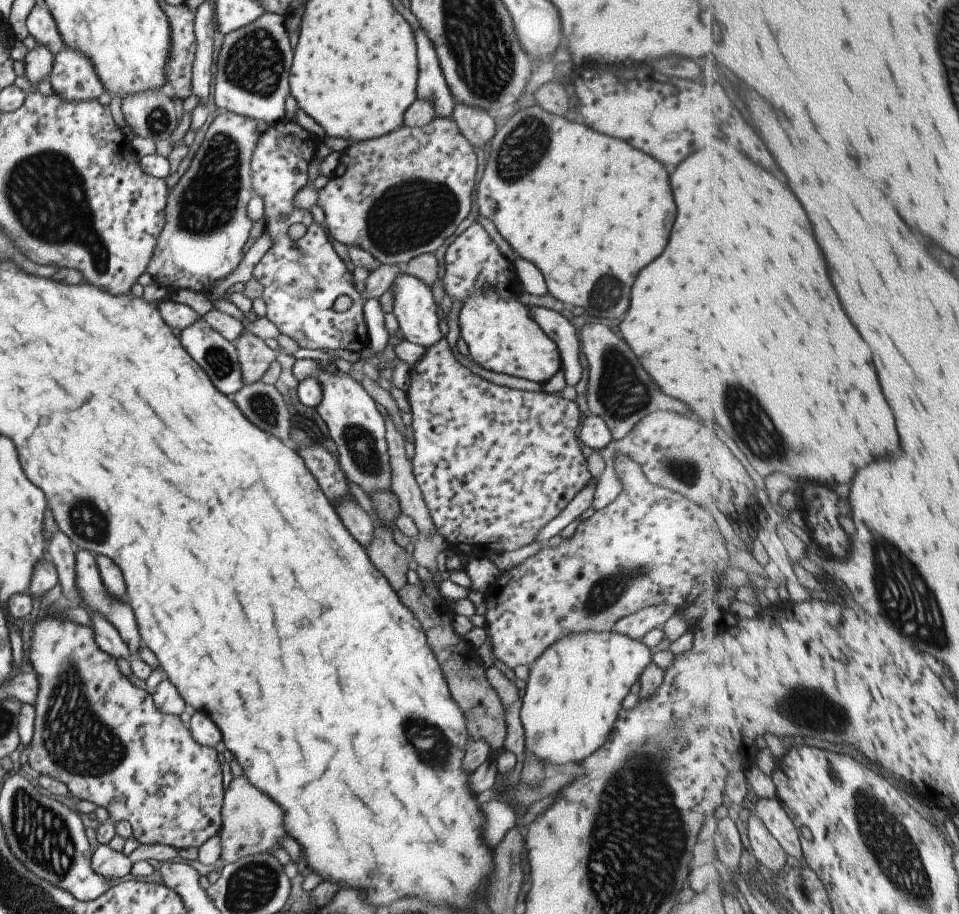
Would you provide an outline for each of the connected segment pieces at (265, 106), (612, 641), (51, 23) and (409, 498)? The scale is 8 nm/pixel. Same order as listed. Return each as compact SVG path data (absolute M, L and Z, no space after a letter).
M266 13L254 22L224 37L216 64L214 102L222 111L264 120L269 125L285 119L284 100L290 93L289 76L293 64L286 16Z
M612 630L560 638L529 667L520 710L526 750L545 766L580 764L606 744L621 713L622 700L652 660L653 654L640 639Z
M34 5L32 12L28 14L27 29L38 44L48 46L52 56L56 56L62 47L65 46L63 38L58 32L54 18L48 10L48 7Z
M390 415L385 420L388 458L390 458L391 490L398 496L401 510L414 520L420 534L436 534L436 526L426 508L420 487L413 474L413 466L404 450L404 438L394 426Z

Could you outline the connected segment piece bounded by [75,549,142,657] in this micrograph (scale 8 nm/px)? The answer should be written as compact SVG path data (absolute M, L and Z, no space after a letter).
M78 549L76 551L76 564L75 564L75 573L76 573L76 586L80 591L80 596L82 596L82 604L87 612L94 612L94 614L100 614L102 618L108 620L110 626L114 626L118 630L118 634L122 637L122 640L126 643L126 646L130 648L130 654L132 657L138 655L138 650L140 650L141 638L140 632L138 632L138 624L136 624L136 618L134 618L134 613L132 608L124 602L120 602L118 598L112 598L108 594L102 582L102 576L98 570L96 559L90 552L86 552L84 549Z

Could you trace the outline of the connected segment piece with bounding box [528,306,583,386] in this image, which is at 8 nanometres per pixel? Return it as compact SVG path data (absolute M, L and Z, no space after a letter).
M530 307L530 316L536 320L538 326L546 333L546 336L558 347L561 369L568 386L576 386L582 378L582 366L580 364L579 334L570 321L555 311L542 307Z

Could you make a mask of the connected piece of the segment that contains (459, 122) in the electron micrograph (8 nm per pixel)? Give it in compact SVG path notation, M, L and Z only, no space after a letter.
M455 102L452 119L460 129L460 134L463 134L472 146L484 148L496 134L494 115L488 114L486 110Z

